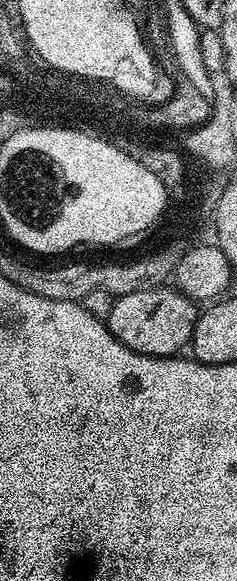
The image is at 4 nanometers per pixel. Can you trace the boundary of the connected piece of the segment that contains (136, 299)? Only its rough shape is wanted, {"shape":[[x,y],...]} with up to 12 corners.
{"shape":[[177,287],[115,299],[110,333],[145,356],[172,356],[200,312]]}

